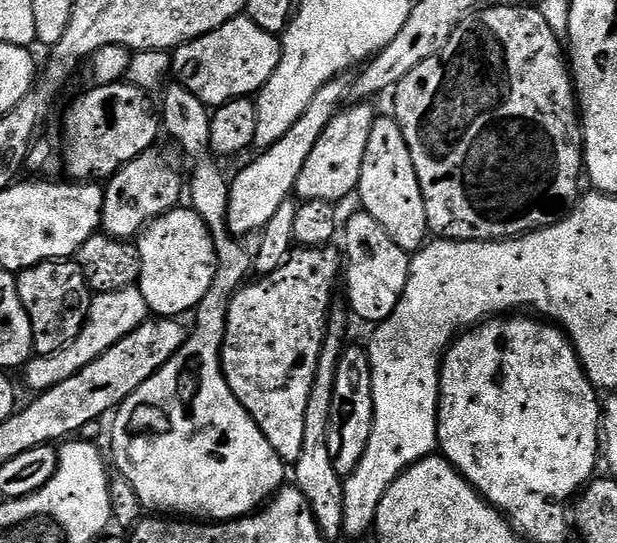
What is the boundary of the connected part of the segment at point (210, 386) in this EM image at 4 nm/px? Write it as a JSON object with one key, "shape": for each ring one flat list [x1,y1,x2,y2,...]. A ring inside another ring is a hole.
{"shape":[[176,81,168,82,163,89,163,105,162,101,159,107,160,120,164,132,175,139,178,148,186,156,188,162,193,163,193,171,189,173,189,180,187,183,187,197,192,209,195,213,201,215,202,221,209,227,211,238,214,241,215,249,215,271,213,283,210,284,209,290,205,293,204,299,193,311,193,318,195,323,191,325,192,329,188,332,188,337,181,347,181,351,177,351,177,355,173,355,173,359,169,359,169,363,165,363,165,367,161,367,161,371,157,371,145,383,141,383,141,387,137,387,137,391,133,391,133,395,129,395,129,399,125,399,118,409,114,410,113,418,115,422,111,425,111,453,115,456,114,468,121,475,125,475,125,479,129,479,129,483,133,483,133,491,137,491,137,495,141,499,141,503,148,510,158,511,163,515,182,515,187,519,206,519,208,522,214,523,216,521,235,521,239,517,245,517,248,513,254,513,264,503,271,500,280,489,284,488,285,481,283,481,283,469,285,463,277,455,277,451,273,451,273,447,269,443,269,439,257,427,257,423,245,411,245,407,241,407,241,403,233,395,233,391,229,387,229,383,223,374,223,362,221,360,223,355,225,327,228,319,228,305,231,302,231,297,239,288,248,280,247,275,252,274,254,268,254,258,242,246,243,243,235,237,228,229,228,203,229,203,229,189,230,182,227,175,223,175,222,171,217,167,217,157,213,153,211,147,211,111,208,106,205,106,198,99,197,95,193,95,185,86]]}

